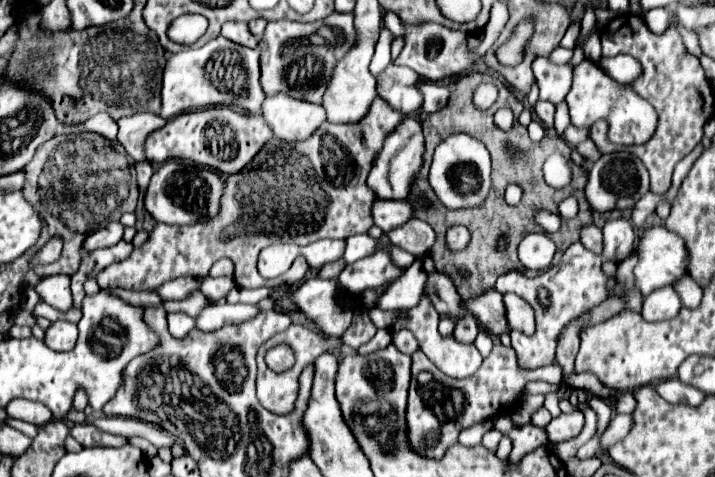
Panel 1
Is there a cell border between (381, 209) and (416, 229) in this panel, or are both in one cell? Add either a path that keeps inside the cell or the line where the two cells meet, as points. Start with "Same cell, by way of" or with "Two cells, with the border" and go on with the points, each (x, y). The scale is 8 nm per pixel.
Two cells, with the border (385, 233), (413, 219)

